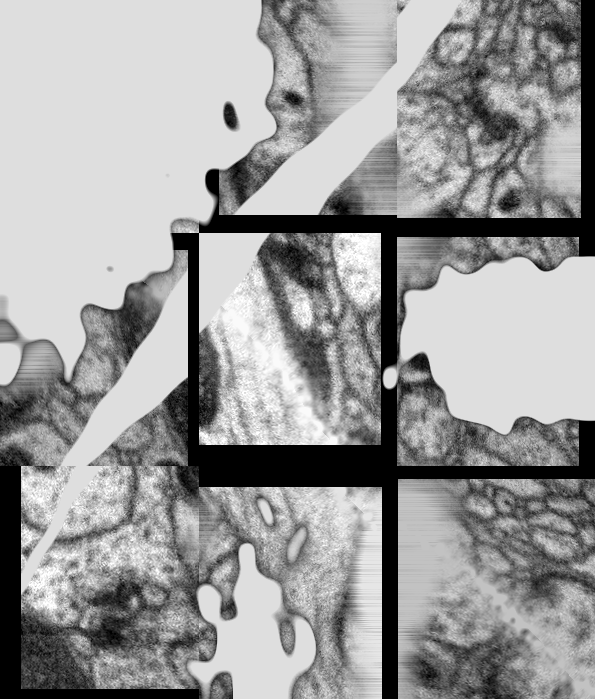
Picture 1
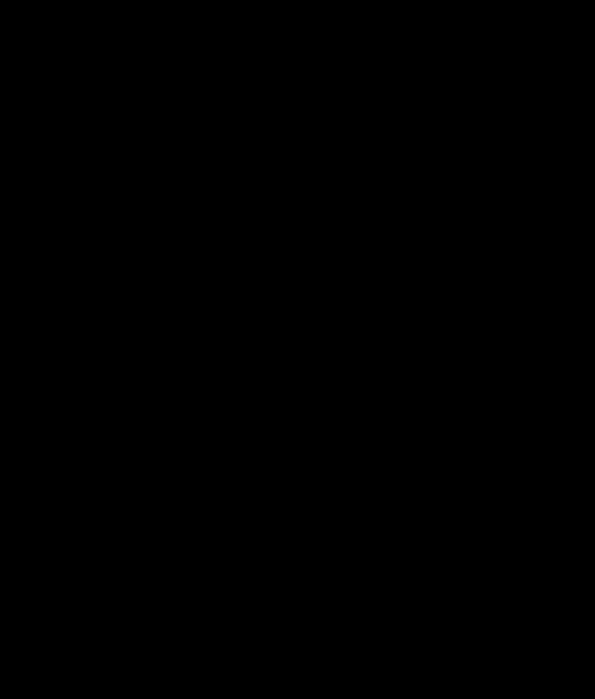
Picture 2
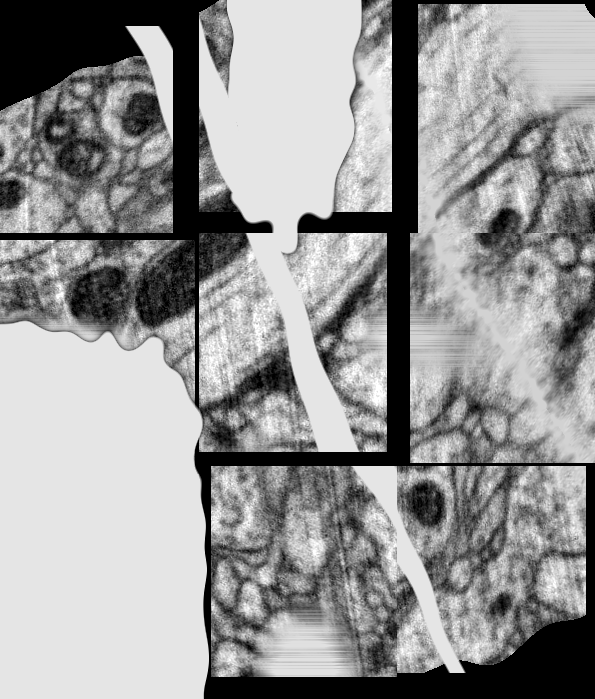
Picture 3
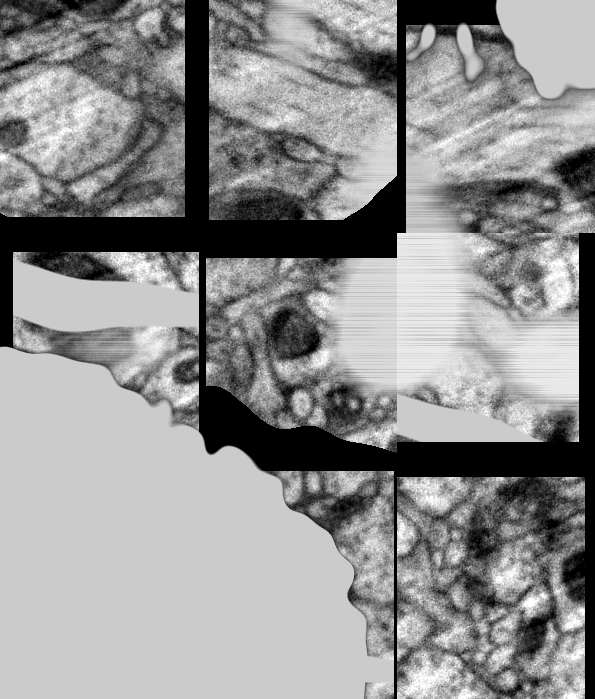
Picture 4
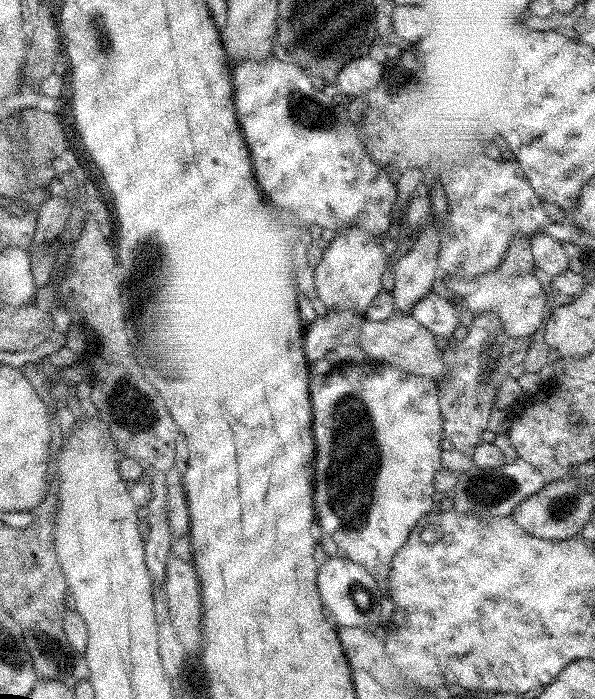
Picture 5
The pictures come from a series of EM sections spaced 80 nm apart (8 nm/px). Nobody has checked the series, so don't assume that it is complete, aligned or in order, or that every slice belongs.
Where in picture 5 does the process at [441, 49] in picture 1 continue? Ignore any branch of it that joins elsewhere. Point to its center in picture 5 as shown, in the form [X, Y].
[412, 23]

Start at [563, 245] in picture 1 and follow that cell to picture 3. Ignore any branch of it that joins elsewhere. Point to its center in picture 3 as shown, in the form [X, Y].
[492, 517]

